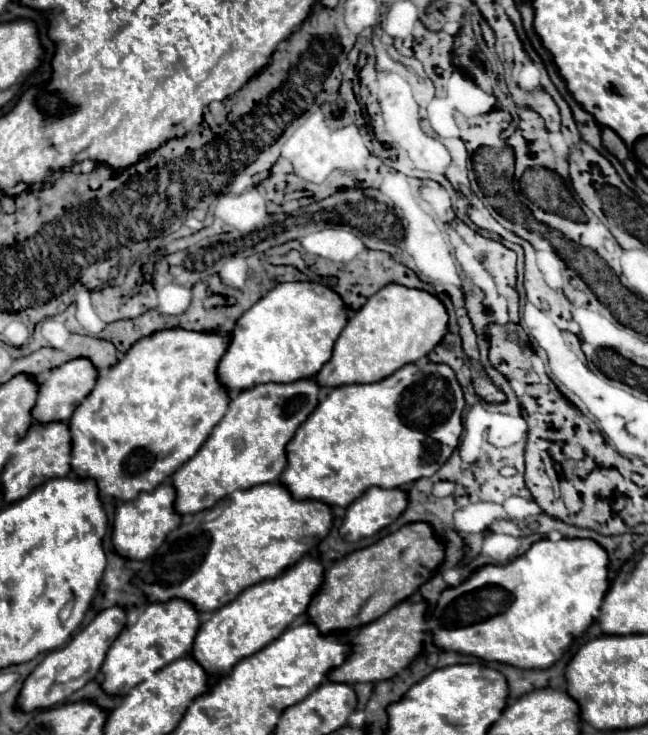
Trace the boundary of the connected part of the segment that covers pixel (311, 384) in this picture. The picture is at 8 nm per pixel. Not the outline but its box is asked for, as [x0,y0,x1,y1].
[172,379,320,515]

